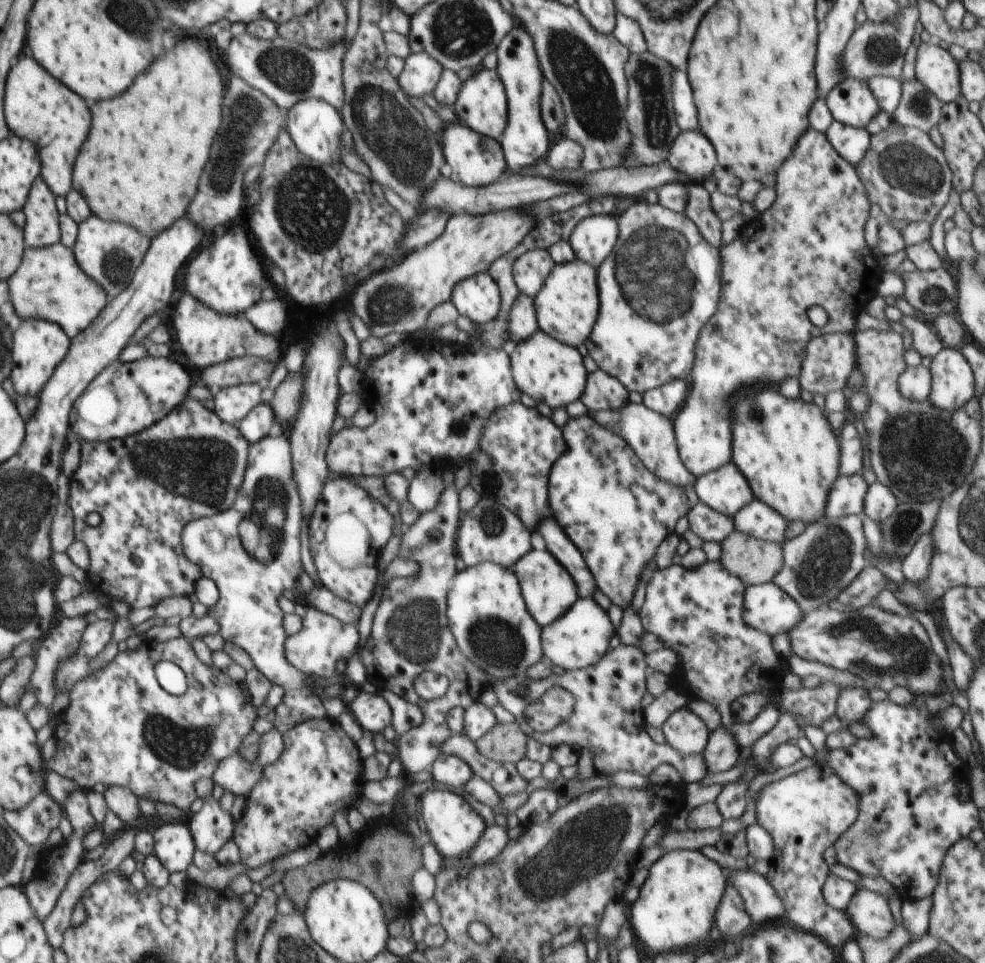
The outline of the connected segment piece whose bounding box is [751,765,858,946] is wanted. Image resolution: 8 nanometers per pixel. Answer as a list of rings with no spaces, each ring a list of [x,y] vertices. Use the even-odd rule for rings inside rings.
[[[809,766],[804,770],[784,777],[782,780],[763,786],[751,799],[756,808],[756,824],[760,824],[770,834],[774,844],[771,869],[767,874],[769,884],[774,888],[779,900],[784,904],[786,918],[806,933],[813,933],[829,946],[842,946],[855,938],[855,927],[846,911],[836,910],[826,903],[823,887],[831,874],[824,861],[826,848],[833,847],[838,838],[858,819],[858,794],[846,786],[828,767]]]

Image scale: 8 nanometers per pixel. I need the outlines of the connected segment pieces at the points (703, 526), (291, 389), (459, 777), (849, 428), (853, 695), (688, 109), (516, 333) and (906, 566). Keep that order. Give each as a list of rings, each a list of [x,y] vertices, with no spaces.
[[[698,503],[688,512],[690,530],[704,542],[721,544],[734,530],[732,518]]]
[[[304,372],[288,373],[285,380],[274,390],[274,398],[270,402],[270,408],[274,412],[274,422],[286,426],[286,422],[294,420],[300,409],[302,400],[302,384],[304,384]]]
[[[440,753],[430,768],[433,780],[448,786],[459,788],[465,786],[472,778],[470,766],[458,756]]]
[[[849,419],[837,435],[840,450],[839,476],[851,476],[862,472],[864,467],[864,448],[858,436],[858,430]]]
[[[844,686],[840,688],[840,694],[836,700],[836,716],[847,728],[854,722],[861,722],[866,710],[870,710],[872,700],[868,691],[858,686]]]
[[[672,70],[673,109],[678,126],[682,131],[692,131],[698,128],[698,110],[692,98],[692,88],[688,84],[686,74],[681,70]]]
[[[519,294],[506,318],[508,318],[508,340],[505,349],[511,349],[511,346],[520,344],[522,340],[528,340],[539,330],[533,298],[526,294]]]
[[[932,534],[920,536],[912,552],[904,557],[899,564],[906,580],[910,580],[914,584],[920,584],[922,580],[928,577],[930,558],[932,558],[932,552],[934,552],[932,548],[934,548]]]

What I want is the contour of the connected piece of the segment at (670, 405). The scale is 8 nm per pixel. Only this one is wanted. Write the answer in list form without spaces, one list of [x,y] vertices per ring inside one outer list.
[[[676,378],[668,384],[654,388],[642,394],[642,404],[649,410],[654,410],[664,417],[674,416],[680,406],[685,404],[688,388],[682,378]]]

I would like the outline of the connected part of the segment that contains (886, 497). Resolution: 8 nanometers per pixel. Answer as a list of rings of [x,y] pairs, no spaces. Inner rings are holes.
[[[876,481],[868,488],[866,496],[864,496],[863,516],[868,516],[876,523],[882,523],[887,520],[898,507],[897,499],[890,493],[890,490]]]

